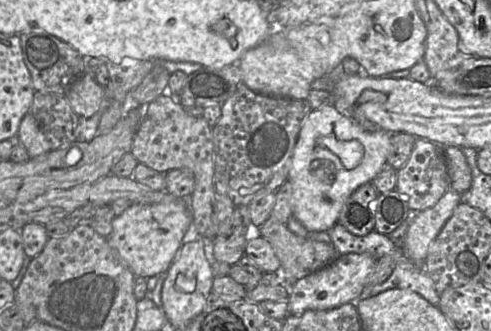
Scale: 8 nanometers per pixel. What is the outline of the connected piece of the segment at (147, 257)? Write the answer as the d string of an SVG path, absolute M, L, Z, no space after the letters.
M188 199L169 204L132 204L120 216L114 218L112 233L106 238L135 276L150 278L167 273L191 228L193 221Z

